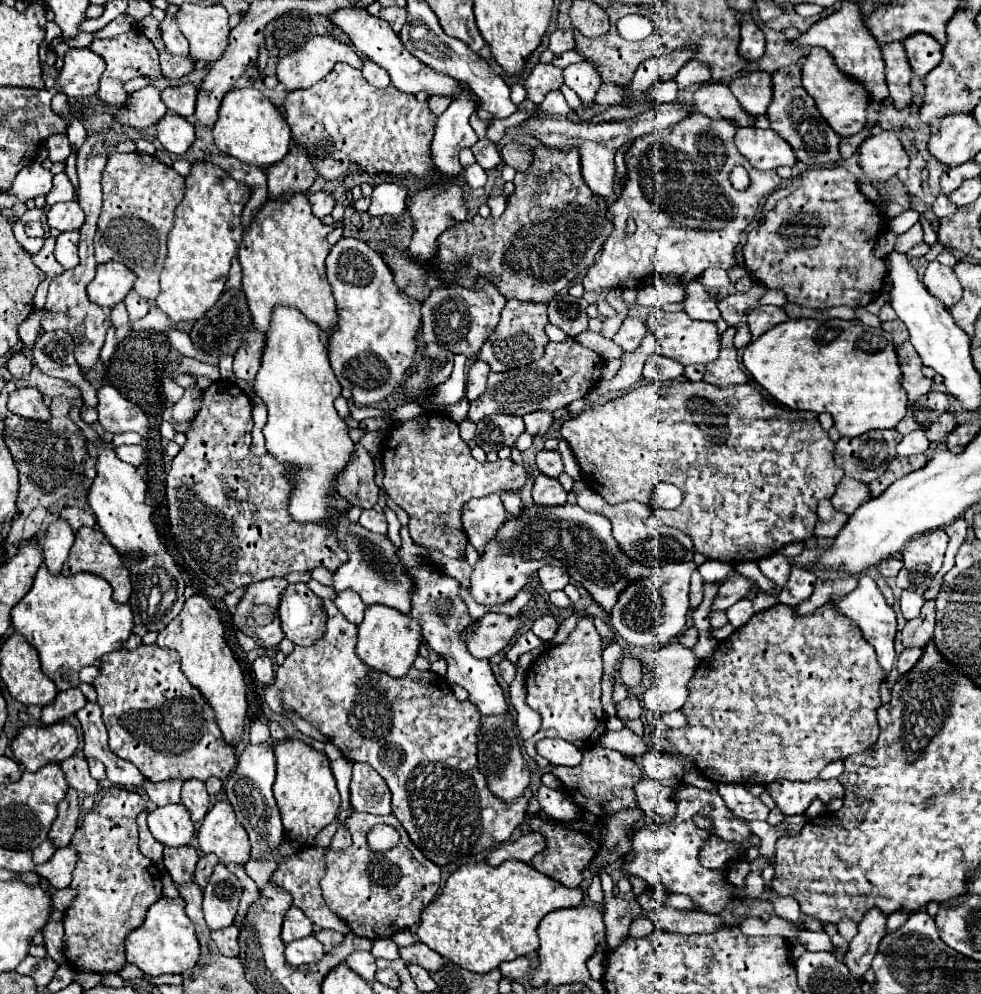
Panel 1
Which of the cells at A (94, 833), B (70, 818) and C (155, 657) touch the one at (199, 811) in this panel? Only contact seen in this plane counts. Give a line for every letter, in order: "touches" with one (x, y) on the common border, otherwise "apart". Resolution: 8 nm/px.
A: apart
B: apart
C: touches (194, 778)

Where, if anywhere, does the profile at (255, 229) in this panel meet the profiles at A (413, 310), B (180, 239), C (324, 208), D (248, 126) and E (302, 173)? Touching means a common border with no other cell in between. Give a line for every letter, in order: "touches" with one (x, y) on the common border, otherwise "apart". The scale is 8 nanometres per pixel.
A: touches (332, 292)
B: touches (240, 242)
C: touches (311, 208)
D: apart
E: touches (287, 199)

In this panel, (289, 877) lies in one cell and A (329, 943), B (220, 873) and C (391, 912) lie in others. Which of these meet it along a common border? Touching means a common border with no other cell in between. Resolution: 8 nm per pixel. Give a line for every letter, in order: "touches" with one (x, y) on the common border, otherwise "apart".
A: touches (331, 930)
B: apart
C: touches (323, 897)

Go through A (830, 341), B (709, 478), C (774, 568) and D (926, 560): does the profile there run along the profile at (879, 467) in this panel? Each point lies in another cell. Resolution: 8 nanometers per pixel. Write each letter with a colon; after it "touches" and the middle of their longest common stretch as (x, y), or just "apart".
A: touches (867, 431)
B: touches (835, 461)
C: apart
D: apart

